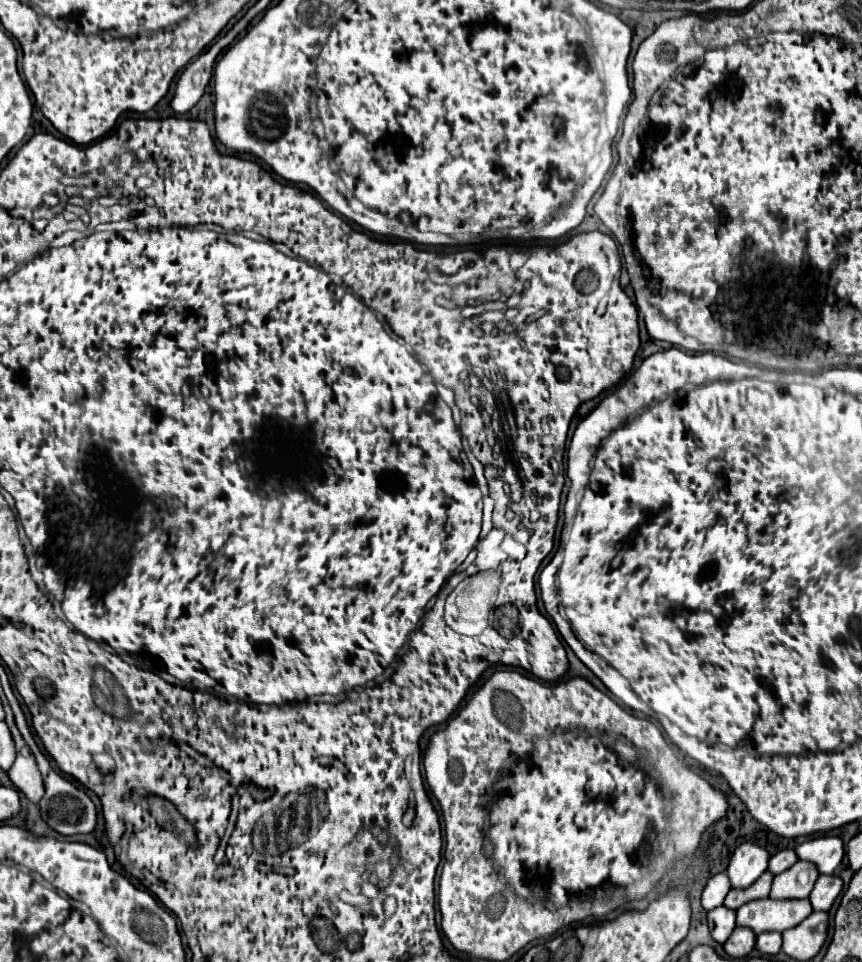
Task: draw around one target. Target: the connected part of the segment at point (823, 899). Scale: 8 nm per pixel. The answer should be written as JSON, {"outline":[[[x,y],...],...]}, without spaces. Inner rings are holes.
{"outline":[[[826,874],[826,876],[820,876],[816,880],[816,886],[810,894],[810,902],[812,902],[814,910],[828,912],[840,892],[842,892],[842,878]]]}

